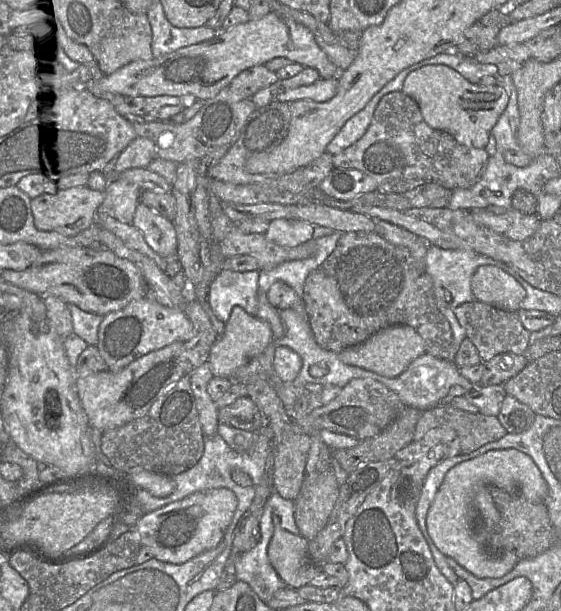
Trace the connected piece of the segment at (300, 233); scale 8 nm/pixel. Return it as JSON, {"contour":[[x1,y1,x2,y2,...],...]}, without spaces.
{"contour":[[274,219,269,222,265,237,283,247,296,247,313,237,314,225,296,219]]}

